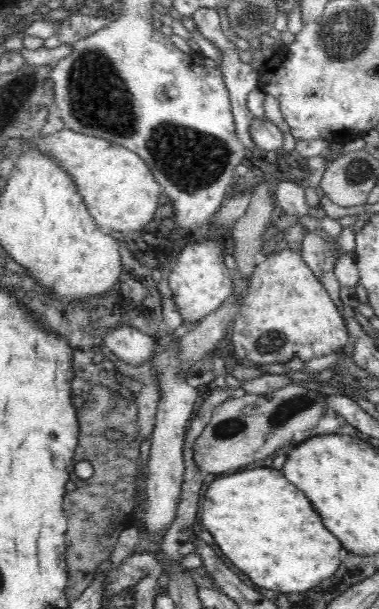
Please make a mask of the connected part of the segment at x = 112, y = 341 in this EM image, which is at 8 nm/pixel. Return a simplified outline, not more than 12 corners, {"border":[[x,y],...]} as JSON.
{"border":[[122,324],[105,333],[104,344],[129,365],[147,362],[155,338]]}

